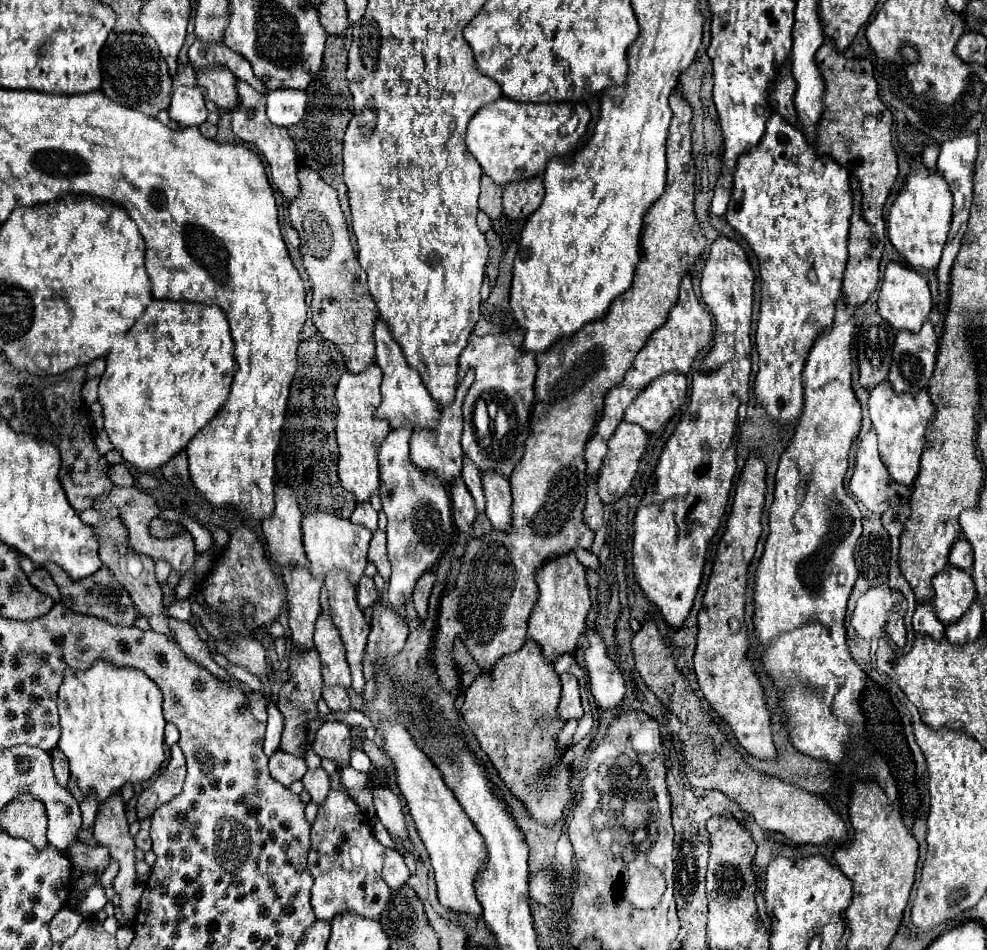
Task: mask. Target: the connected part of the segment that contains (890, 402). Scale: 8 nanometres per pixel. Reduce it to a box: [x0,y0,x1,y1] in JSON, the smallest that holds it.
[870,381,934,485]

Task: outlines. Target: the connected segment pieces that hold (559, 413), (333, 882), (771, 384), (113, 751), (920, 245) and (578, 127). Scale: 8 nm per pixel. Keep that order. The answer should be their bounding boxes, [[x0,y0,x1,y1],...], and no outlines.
[[438,87,706,671],[308,789,390,921],[726,113,852,425],[58,661,164,805],[888,161,952,271],[466,97,590,185]]

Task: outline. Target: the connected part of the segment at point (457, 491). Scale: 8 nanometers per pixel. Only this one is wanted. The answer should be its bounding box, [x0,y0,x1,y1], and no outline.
[450,479,476,531]

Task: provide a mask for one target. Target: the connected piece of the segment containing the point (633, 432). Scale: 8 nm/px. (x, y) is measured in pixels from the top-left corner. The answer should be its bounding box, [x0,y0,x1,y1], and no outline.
[598,423,648,503]

